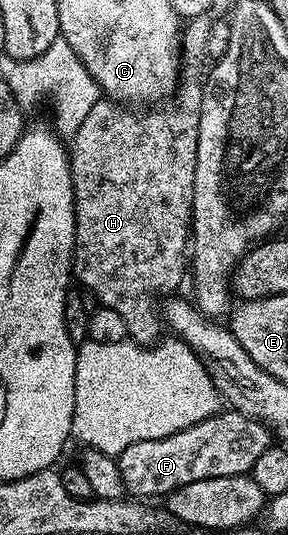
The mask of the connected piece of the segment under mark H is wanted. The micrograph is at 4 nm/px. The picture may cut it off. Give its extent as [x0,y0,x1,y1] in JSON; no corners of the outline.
[68,17,213,345]

